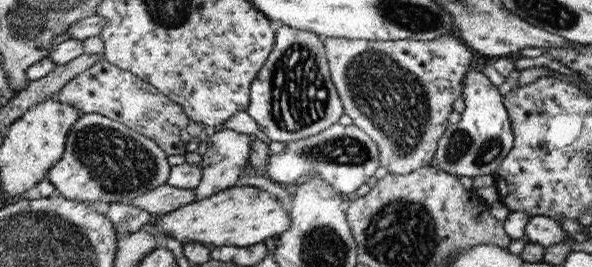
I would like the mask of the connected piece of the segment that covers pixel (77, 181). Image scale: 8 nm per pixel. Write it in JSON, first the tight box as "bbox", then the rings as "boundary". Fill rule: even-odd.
{"bbox":[48,113,172,203],"boundary":[[[98,113],[83,114],[69,130],[65,154],[48,172],[56,193],[70,200],[126,203],[165,185],[172,174],[167,154],[153,139]]]}

